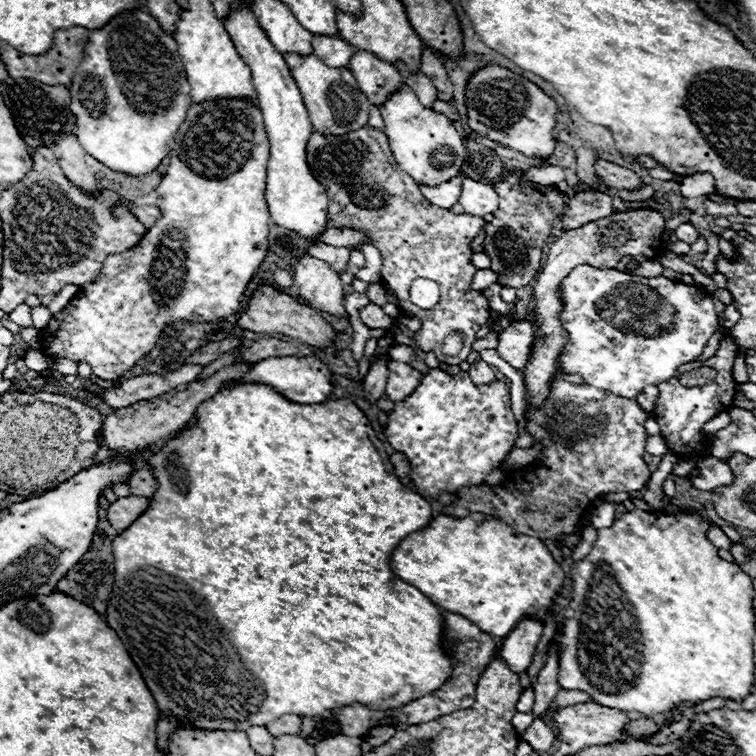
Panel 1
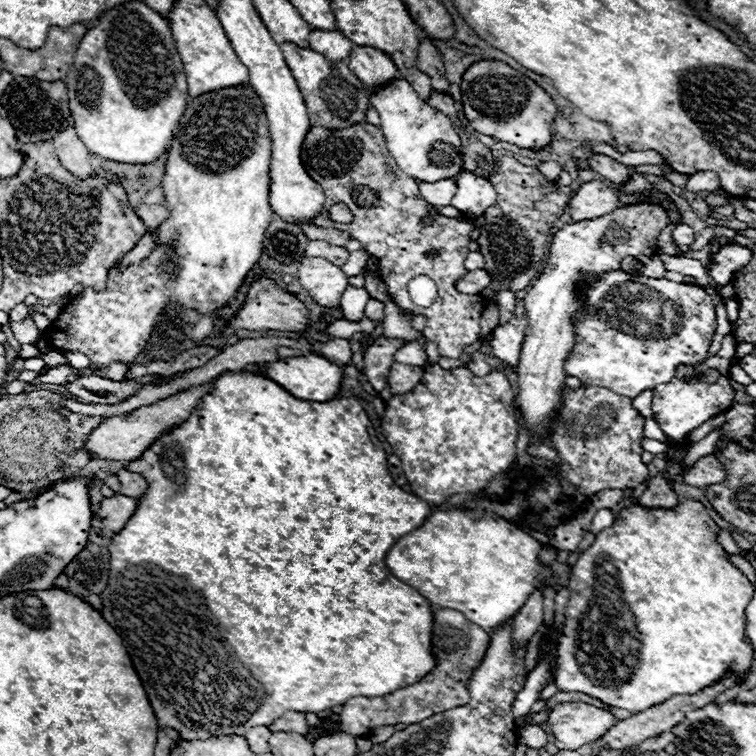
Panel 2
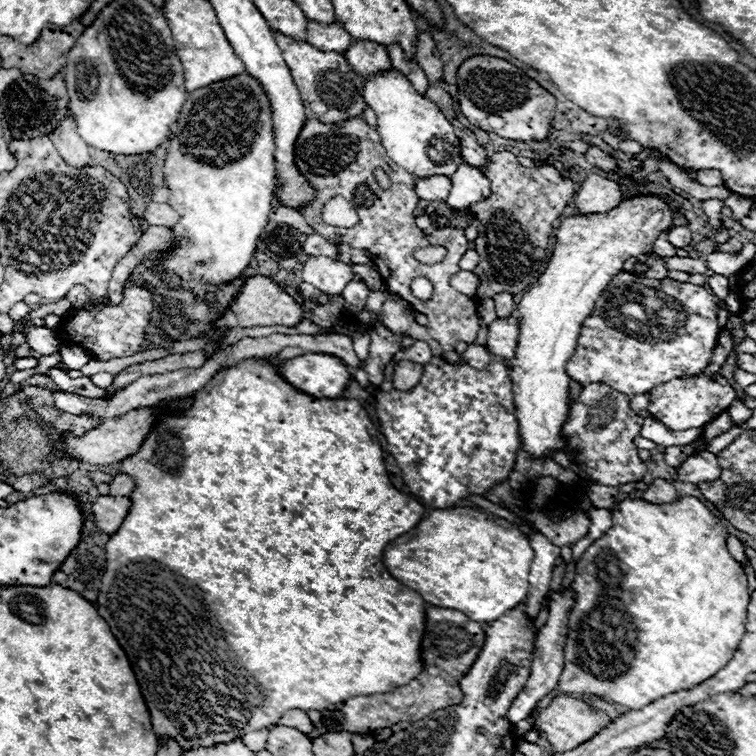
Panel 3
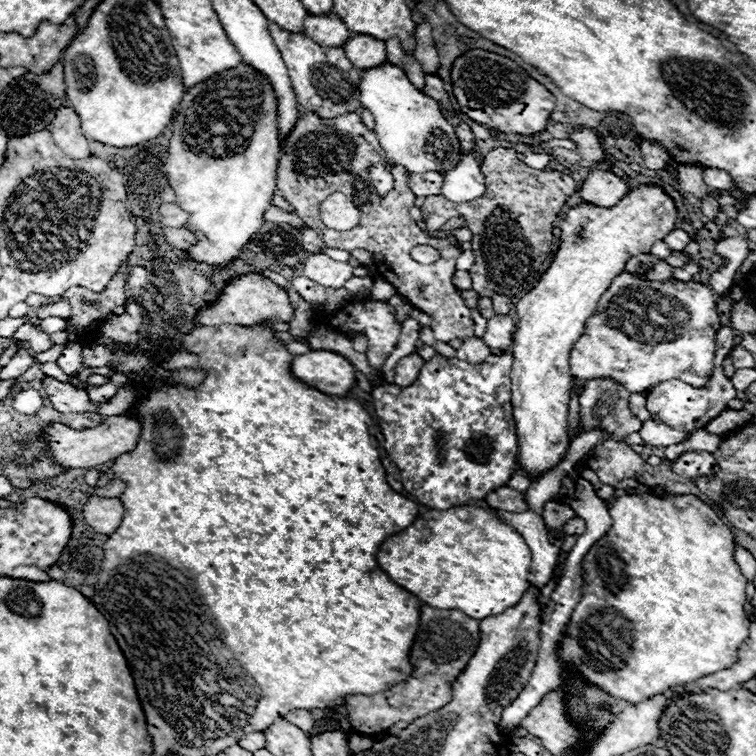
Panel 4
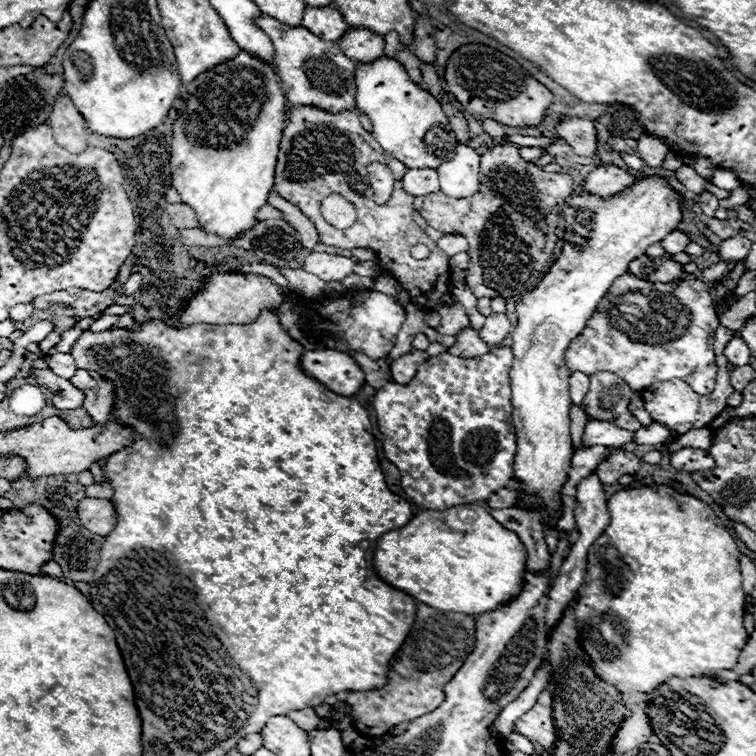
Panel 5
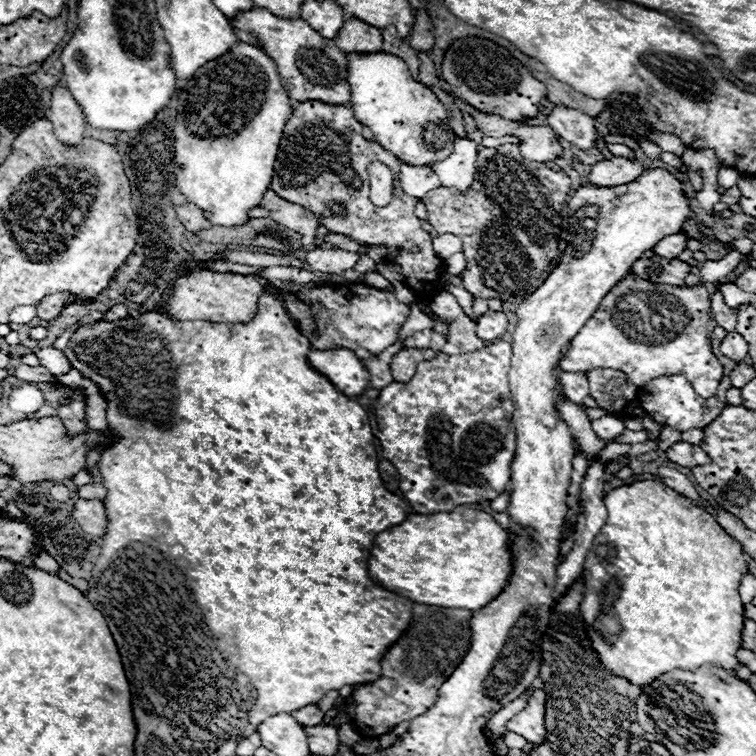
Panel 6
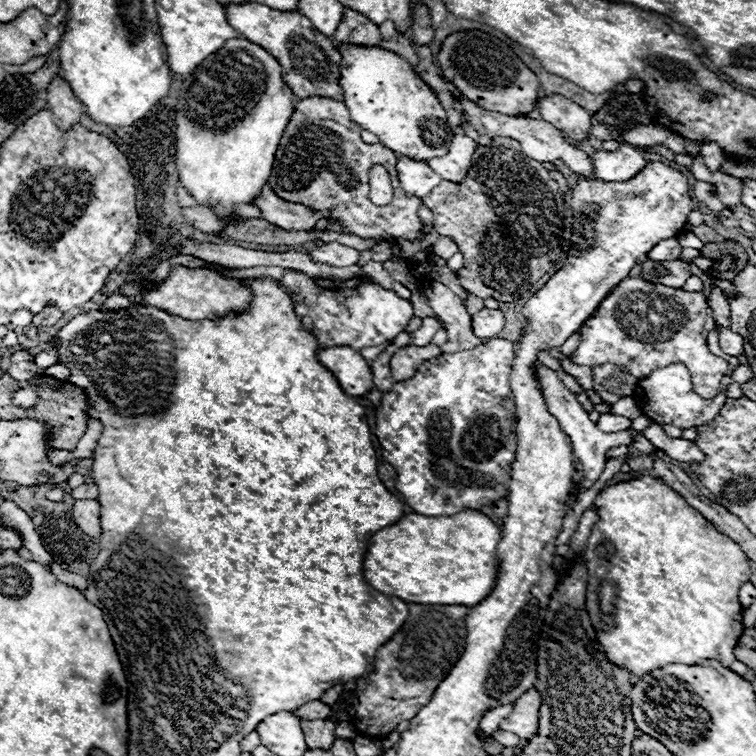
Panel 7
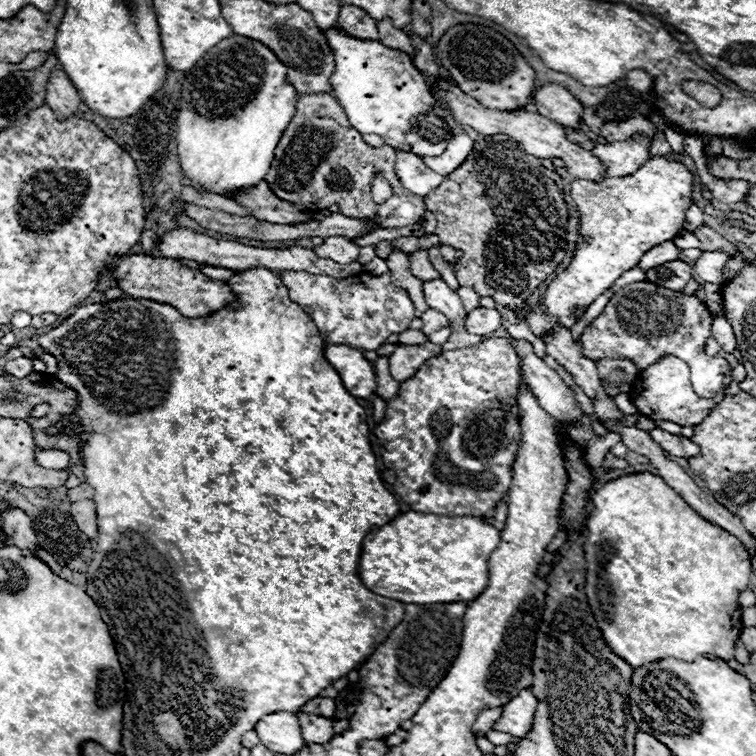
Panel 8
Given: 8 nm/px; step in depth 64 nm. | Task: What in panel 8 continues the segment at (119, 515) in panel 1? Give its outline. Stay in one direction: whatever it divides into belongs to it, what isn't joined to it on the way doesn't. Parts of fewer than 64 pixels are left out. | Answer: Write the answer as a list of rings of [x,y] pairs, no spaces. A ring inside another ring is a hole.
[[[80,500],[72,504],[70,510],[74,522],[78,522],[78,528],[88,536],[96,538],[98,536],[98,522],[96,522],[96,506],[92,500]]]

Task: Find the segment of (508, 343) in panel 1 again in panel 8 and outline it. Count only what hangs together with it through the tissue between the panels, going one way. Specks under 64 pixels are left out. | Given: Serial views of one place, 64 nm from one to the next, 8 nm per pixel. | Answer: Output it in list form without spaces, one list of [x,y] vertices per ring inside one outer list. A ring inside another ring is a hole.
[[[474,308],[472,312],[466,314],[466,330],[470,330],[470,334],[478,334],[478,336],[488,336],[490,332],[494,332],[498,326],[502,324],[502,316],[498,314],[498,310],[494,308]]]

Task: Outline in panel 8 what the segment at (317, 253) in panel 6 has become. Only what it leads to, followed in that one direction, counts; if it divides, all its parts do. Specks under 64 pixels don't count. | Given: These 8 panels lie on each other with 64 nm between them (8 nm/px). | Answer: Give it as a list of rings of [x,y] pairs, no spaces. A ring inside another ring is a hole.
[[[328,236],[328,238],[324,238],[324,244],[316,246],[314,250],[322,258],[332,258],[338,264],[348,264],[348,262],[358,260],[360,246],[344,236]]]

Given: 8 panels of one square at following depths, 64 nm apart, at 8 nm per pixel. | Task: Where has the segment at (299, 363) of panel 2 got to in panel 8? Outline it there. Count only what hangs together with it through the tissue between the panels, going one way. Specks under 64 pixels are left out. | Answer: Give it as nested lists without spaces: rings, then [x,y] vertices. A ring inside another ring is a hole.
[[[326,346],[324,356],[332,362],[334,370],[340,374],[346,390],[352,396],[368,398],[376,392],[374,366],[364,358],[360,350],[350,346]]]

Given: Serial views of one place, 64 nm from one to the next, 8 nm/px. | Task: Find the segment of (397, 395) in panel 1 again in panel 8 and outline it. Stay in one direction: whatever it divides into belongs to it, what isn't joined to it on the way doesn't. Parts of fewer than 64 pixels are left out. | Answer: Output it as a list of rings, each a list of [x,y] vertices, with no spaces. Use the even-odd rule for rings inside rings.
[[[426,342],[422,346],[396,346],[394,352],[390,354],[390,374],[394,380],[402,382],[402,380],[408,380],[412,378],[418,368],[432,356],[438,356],[442,352],[442,348],[438,344],[432,344],[432,342]]]

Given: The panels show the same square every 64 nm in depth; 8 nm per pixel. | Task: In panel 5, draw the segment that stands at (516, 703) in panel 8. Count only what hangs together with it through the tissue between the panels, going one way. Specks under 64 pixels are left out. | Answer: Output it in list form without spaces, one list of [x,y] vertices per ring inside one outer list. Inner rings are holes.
[[[544,690],[538,702],[514,722],[514,732],[526,736],[530,742],[552,750],[556,740],[556,730],[552,724],[552,694]]]

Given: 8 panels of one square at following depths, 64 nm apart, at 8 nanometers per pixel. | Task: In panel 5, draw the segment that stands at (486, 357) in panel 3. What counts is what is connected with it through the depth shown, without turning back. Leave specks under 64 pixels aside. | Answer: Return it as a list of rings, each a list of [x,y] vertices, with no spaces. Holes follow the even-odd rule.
[[[472,326],[462,328],[454,338],[456,338],[456,342],[446,348],[446,352],[450,352],[452,356],[474,358],[474,356],[486,354],[486,350],[488,350],[488,344],[482,342],[482,338],[478,336],[478,332]]]

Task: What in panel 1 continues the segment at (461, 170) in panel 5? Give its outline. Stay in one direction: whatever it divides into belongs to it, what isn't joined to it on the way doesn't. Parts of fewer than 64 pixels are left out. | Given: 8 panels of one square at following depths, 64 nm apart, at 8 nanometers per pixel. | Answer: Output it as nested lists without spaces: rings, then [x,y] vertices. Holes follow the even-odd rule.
[[[462,178],[462,192],[458,204],[470,216],[486,216],[498,210],[498,194],[490,184],[482,184],[472,178]]]

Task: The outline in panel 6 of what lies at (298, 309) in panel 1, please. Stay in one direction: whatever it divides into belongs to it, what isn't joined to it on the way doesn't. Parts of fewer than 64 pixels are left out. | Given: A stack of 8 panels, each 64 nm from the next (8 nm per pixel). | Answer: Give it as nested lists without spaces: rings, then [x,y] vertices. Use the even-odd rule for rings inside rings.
[[[194,270],[190,274],[178,276],[174,286],[172,286],[172,294],[168,298],[168,302],[162,304],[162,308],[178,318],[178,320],[208,320],[208,322],[248,322],[254,318],[256,314],[256,306],[258,306],[258,296],[262,292],[262,288],[268,286],[272,292],[276,290],[274,286],[268,284],[268,280],[260,278],[260,276],[240,276],[240,274],[218,274],[218,272],[210,272],[210,270]]]

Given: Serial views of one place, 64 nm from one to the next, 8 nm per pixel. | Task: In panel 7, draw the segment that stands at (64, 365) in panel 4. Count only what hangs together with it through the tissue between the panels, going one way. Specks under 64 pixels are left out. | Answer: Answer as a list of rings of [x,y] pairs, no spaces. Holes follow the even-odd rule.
[[[48,350],[48,352],[40,352],[40,354],[36,354],[36,358],[34,358],[34,364],[38,364],[42,370],[44,368],[48,368],[50,364],[54,364],[54,362],[58,362],[58,356],[56,356],[56,350]]]

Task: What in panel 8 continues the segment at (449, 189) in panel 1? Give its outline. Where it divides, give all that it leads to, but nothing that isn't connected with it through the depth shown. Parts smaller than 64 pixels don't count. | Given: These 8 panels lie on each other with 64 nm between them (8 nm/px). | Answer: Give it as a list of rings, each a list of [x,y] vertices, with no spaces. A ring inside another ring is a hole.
[[[396,150],[396,174],[406,190],[422,198],[438,188],[444,180],[444,176],[434,174],[430,168],[426,168],[416,154],[404,150]]]

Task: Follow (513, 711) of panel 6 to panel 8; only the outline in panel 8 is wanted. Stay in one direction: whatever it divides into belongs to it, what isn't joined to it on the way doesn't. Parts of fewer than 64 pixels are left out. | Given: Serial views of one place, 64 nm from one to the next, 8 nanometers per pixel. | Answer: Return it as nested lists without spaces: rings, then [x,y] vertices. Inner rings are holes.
[[[488,708],[488,710],[482,710],[472,726],[472,732],[476,736],[484,736],[488,730],[492,730],[492,724],[500,718],[502,714],[502,708]]]

